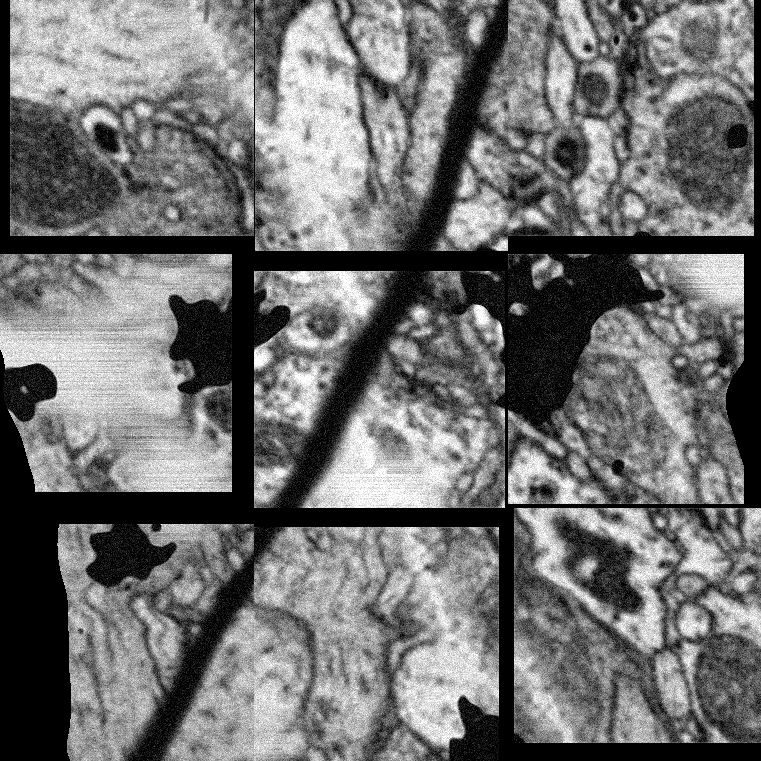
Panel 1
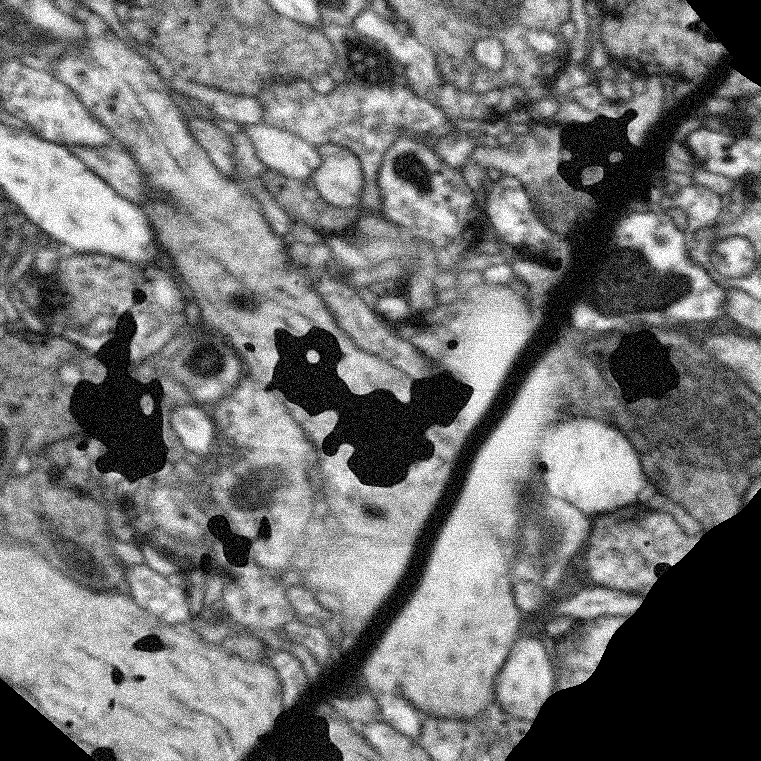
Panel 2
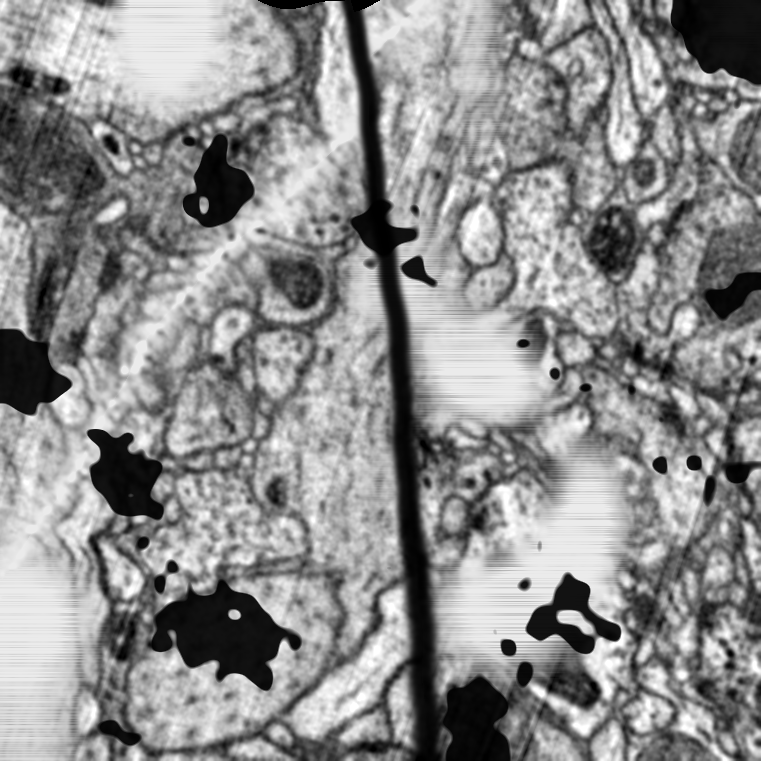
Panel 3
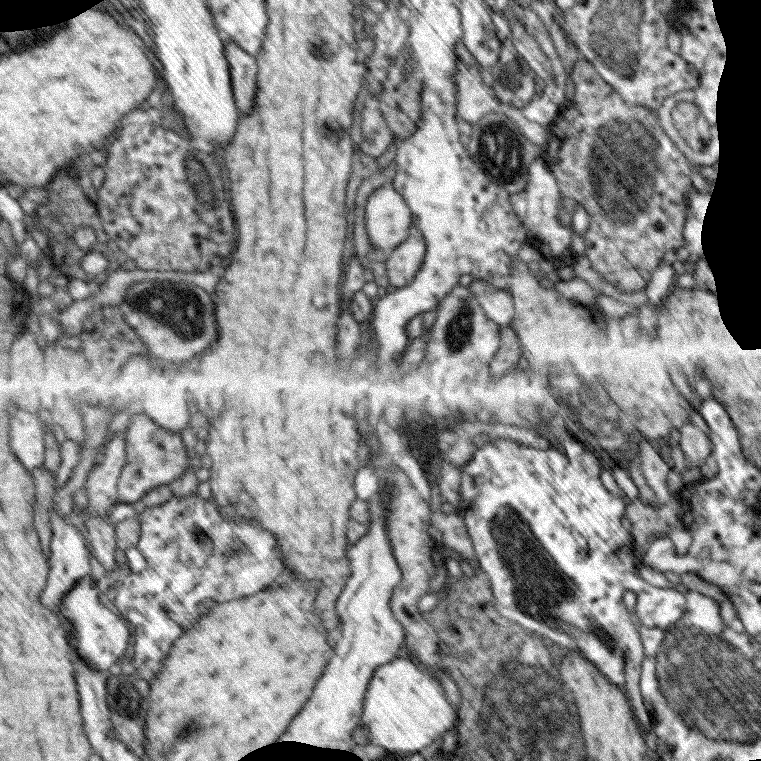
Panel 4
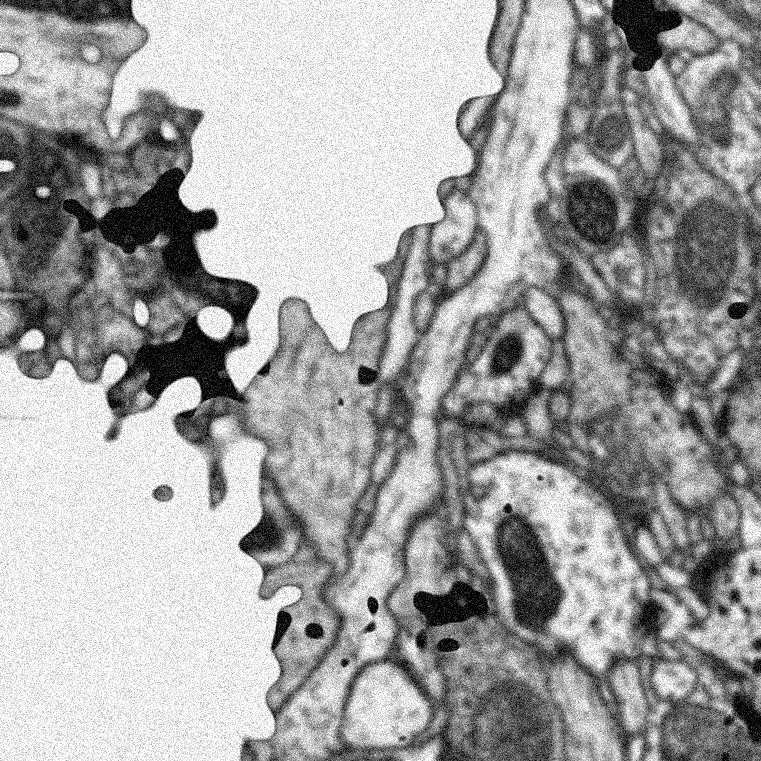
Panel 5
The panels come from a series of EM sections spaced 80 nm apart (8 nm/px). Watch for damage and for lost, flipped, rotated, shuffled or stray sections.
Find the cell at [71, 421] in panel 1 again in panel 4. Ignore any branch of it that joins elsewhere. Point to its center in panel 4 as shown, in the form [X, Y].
[27, 433]

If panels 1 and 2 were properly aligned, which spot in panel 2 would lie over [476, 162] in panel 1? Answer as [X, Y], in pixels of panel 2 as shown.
[298, 129]

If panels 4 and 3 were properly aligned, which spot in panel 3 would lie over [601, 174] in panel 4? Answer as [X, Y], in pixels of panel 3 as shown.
[712, 283]

